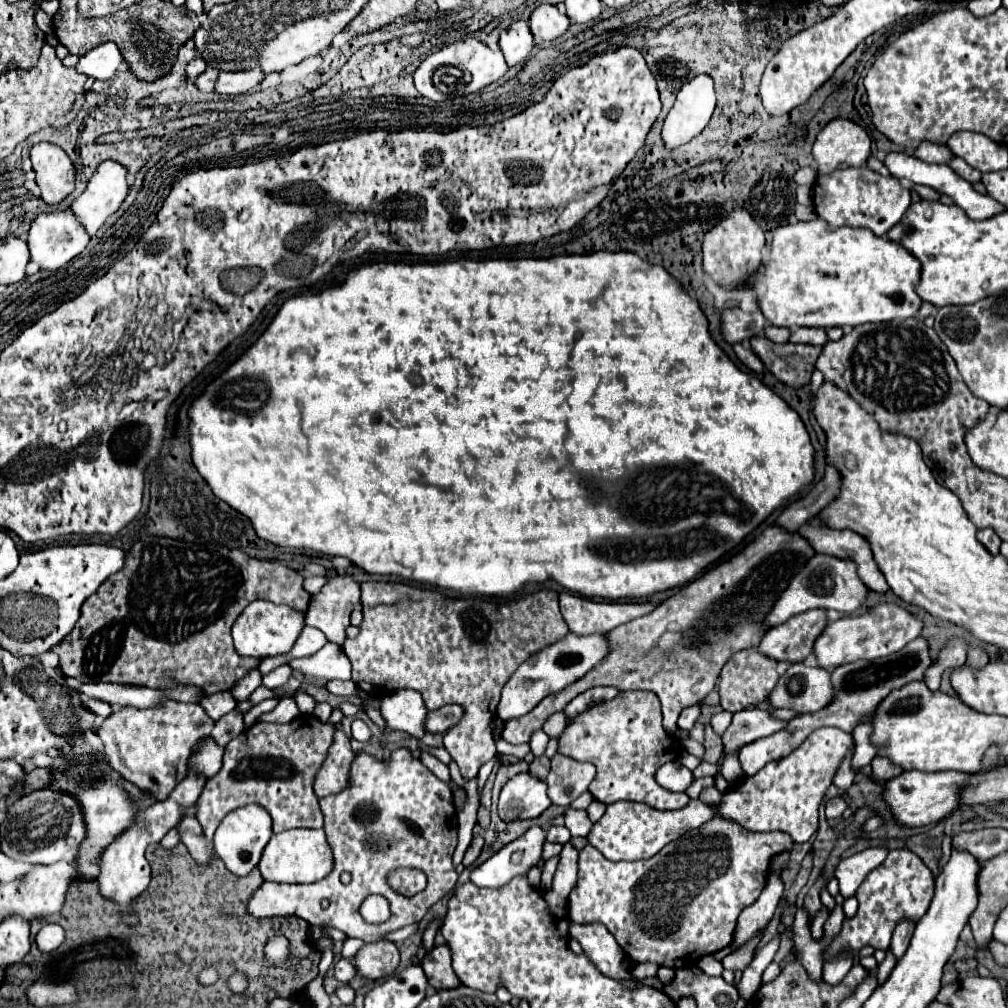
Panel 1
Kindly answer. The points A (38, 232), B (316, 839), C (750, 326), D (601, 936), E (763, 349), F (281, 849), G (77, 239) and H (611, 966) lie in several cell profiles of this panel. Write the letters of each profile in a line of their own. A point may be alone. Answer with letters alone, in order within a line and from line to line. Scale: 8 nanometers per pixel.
A G
B F
C
D H
E

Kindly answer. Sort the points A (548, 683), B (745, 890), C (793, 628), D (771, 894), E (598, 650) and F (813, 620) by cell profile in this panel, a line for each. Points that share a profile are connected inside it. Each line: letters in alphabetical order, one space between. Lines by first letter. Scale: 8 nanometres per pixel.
A E
B
C F
D

